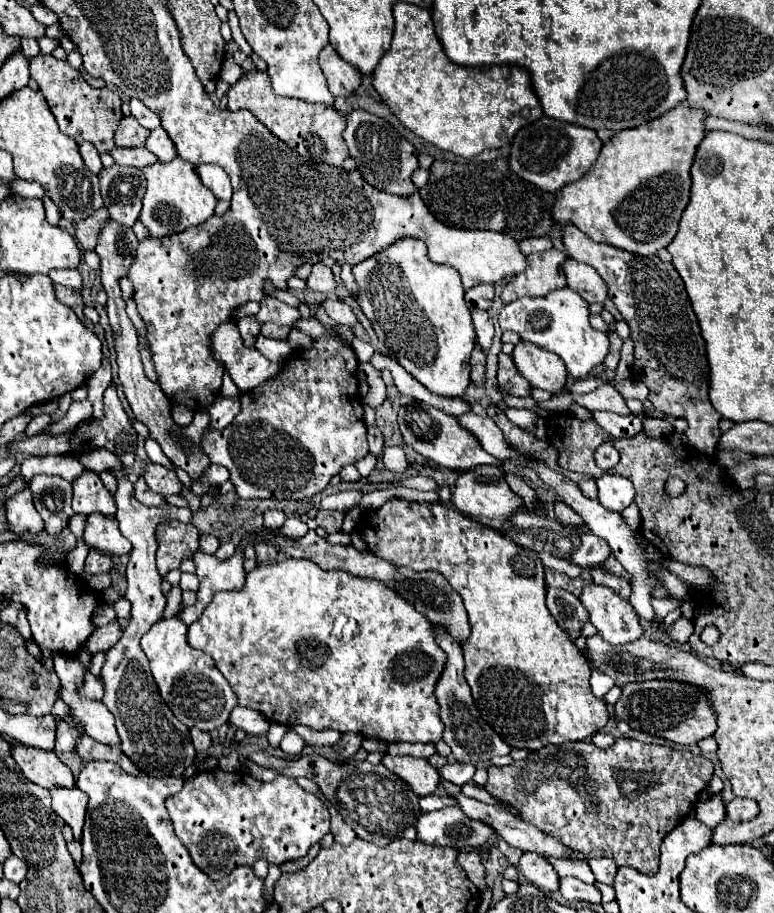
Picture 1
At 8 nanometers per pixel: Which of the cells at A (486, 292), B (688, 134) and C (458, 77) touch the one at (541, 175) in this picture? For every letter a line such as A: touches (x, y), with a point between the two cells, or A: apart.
A: apart
B: touches (584, 173)
C: touches (522, 127)

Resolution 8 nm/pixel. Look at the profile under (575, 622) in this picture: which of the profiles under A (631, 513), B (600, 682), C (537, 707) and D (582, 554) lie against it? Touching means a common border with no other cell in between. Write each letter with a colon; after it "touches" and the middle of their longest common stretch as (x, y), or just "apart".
A: apart
B: apart
C: touches (551, 612)
D: apart

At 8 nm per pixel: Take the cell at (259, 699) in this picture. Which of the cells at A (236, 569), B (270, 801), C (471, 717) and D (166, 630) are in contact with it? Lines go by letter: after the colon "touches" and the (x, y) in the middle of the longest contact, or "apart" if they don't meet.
A: touches (214, 594)
B: apart
C: touches (437, 679)
D: touches (213, 663)

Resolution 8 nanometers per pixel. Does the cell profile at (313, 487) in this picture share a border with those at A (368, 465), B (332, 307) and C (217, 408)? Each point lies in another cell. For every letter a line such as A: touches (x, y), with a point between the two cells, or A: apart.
A: touches (361, 459)
B: touches (328, 315)
C: touches (231, 420)

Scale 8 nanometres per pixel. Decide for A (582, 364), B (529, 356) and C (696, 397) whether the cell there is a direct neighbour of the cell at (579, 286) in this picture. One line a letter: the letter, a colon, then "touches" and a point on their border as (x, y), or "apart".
A: touches (578, 293)
B: apart
C: touches (595, 271)

